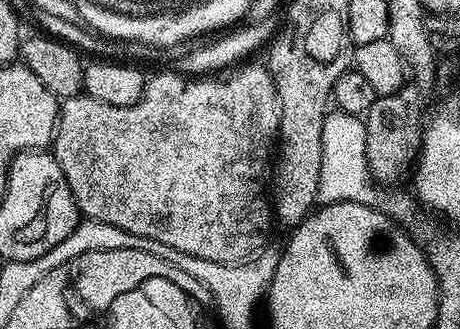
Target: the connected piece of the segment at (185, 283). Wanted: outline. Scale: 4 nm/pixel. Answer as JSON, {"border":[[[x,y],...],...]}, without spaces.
{"border":[[[106,249],[105,251],[91,251],[82,253],[77,259],[73,259],[67,267],[72,271],[72,279],[76,279],[76,287],[80,287],[80,295],[88,295],[92,303],[96,303],[96,312],[103,313],[122,293],[142,285],[142,281],[150,281],[154,277],[162,277],[170,281],[170,285],[178,285],[188,294],[189,300],[197,305],[212,303],[212,295],[190,273],[182,273],[182,269],[174,269],[162,257],[153,257],[151,253],[142,253],[138,249]]]}

